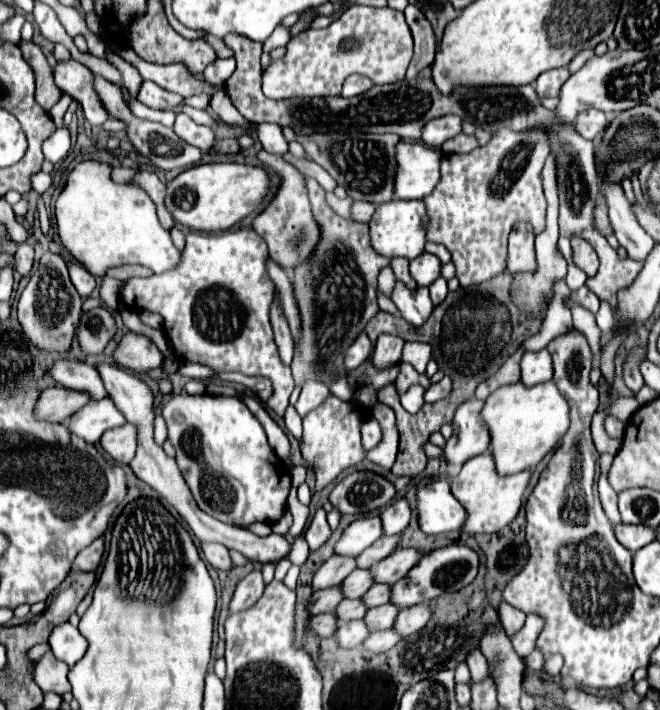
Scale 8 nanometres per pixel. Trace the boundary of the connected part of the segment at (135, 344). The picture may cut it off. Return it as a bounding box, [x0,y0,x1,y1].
[113,332,163,372]

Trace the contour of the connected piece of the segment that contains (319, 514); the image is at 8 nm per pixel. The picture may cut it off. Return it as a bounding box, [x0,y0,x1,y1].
[305,508,331,552]

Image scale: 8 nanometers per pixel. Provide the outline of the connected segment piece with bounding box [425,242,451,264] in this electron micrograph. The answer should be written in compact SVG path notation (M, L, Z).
M427 242L425 250L427 250L427 252L431 252L431 254L435 254L435 256L437 256L443 264L451 260L451 254L449 254L449 250L447 250L443 244L433 244L433 242Z

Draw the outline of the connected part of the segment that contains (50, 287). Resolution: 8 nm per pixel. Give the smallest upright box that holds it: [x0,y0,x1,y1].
[17,252,83,354]

